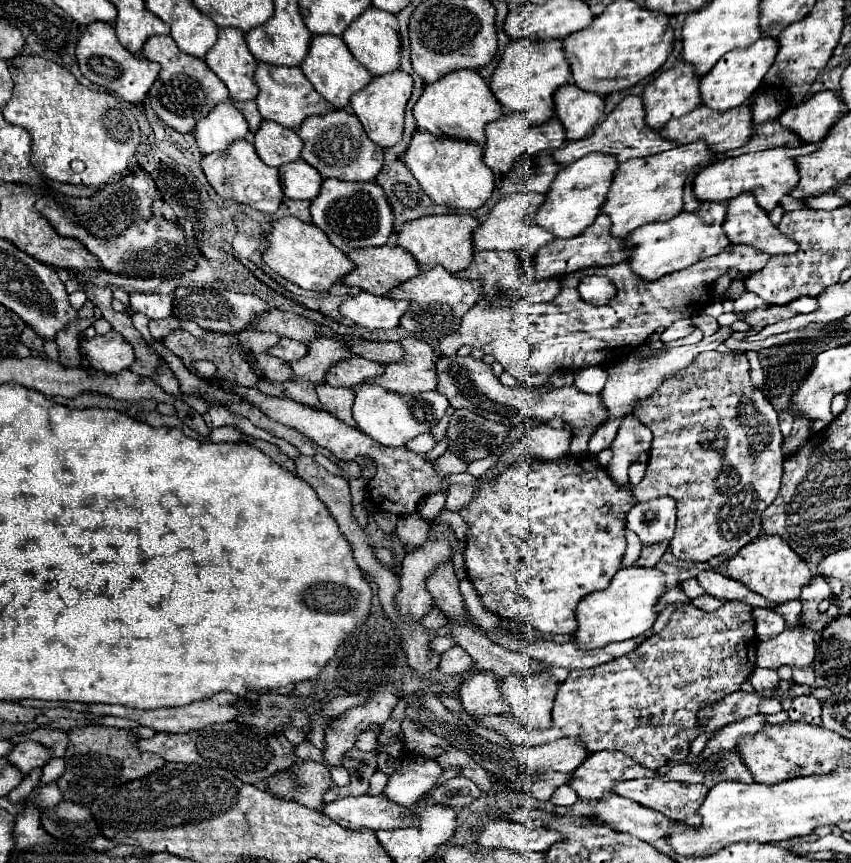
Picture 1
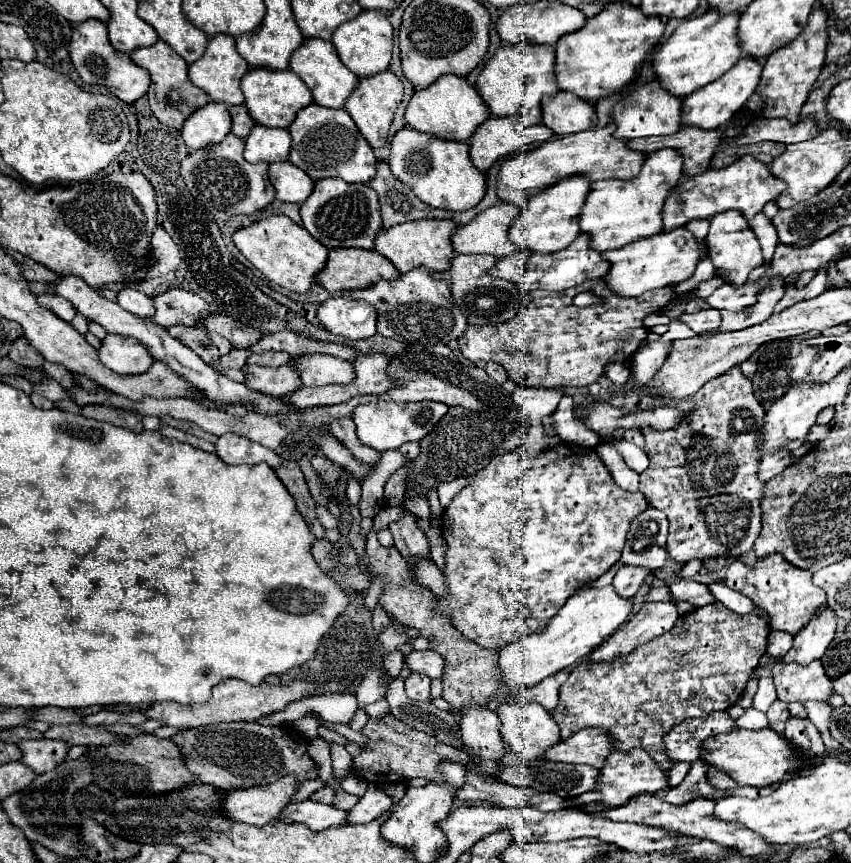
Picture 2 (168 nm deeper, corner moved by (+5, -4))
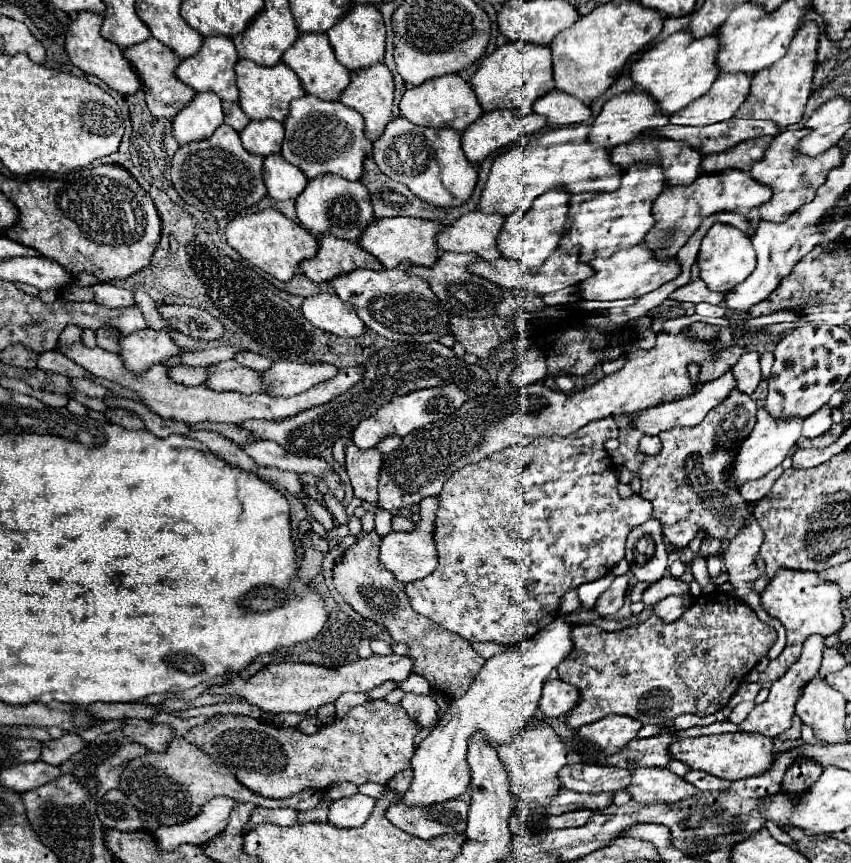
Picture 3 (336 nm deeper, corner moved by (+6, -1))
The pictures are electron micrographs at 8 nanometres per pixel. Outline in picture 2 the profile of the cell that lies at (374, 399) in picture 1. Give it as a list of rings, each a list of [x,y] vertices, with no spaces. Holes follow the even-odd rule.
[[[378,401],[378,403],[366,403],[366,405],[358,405],[354,409],[354,423],[356,423],[356,433],[358,439],[376,449],[376,451],[388,451],[388,449],[398,449],[400,445],[408,443],[408,441],[420,441],[424,439],[434,425],[446,415],[448,407],[444,403],[434,403],[434,401],[418,401],[418,403],[410,403],[410,401]]]

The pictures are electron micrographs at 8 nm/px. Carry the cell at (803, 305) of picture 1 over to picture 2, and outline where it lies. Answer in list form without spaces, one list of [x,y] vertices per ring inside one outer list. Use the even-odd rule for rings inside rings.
[[[706,309],[706,311],[698,311],[698,313],[682,313],[680,321],[686,323],[694,333],[712,331],[714,327],[720,325],[720,311]]]

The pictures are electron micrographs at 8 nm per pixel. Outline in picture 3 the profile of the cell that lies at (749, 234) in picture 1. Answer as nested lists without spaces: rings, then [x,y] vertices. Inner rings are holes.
[[[719,222],[713,224],[701,240],[701,248],[699,248],[699,254],[697,254],[697,266],[699,266],[699,278],[707,284],[709,290],[723,292],[723,294],[733,290],[755,268],[751,238],[745,232],[737,230],[735,226],[719,224]]]

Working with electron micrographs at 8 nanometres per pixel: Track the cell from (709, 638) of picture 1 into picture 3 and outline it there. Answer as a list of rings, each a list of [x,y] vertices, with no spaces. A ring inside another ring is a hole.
[[[721,590],[695,598],[687,612],[671,624],[649,616],[645,622],[637,626],[627,626],[619,632],[603,632],[593,624],[575,626],[573,652],[569,652],[567,660],[557,666],[559,678],[581,690],[581,700],[571,710],[567,726],[577,730],[583,724],[597,722],[607,714],[625,714],[635,718],[635,712],[641,712],[637,718],[643,724],[663,724],[665,720],[687,712],[699,716],[715,714],[717,710],[727,706],[745,676],[755,668],[755,664],[763,656],[767,656],[775,640],[775,628],[761,622],[753,608],[749,608],[745,602]]]

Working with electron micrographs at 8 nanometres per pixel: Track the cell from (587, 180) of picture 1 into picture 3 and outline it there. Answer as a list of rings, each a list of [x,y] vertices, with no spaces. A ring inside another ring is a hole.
[[[565,190],[545,192],[543,196],[539,196],[533,202],[531,210],[527,210],[519,222],[513,222],[513,214],[509,214],[497,236],[497,248],[499,248],[501,256],[509,258],[509,260],[519,260],[521,264],[525,264],[529,268],[539,266],[559,246],[559,240],[561,240],[561,236],[565,232],[565,224],[567,224],[569,198],[571,196],[565,194]]]

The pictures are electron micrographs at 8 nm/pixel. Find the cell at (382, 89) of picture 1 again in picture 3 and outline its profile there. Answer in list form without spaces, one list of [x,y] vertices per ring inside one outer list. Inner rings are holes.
[[[377,62],[377,64],[369,66],[369,68],[353,72],[351,74],[351,84],[347,86],[347,90],[339,98],[339,102],[343,102],[345,106],[357,110],[363,116],[363,120],[365,120],[365,136],[371,142],[375,142],[383,134],[387,122],[393,118],[393,114],[391,114],[393,90],[395,90],[393,88],[393,74],[389,72],[389,68],[383,62]]]

